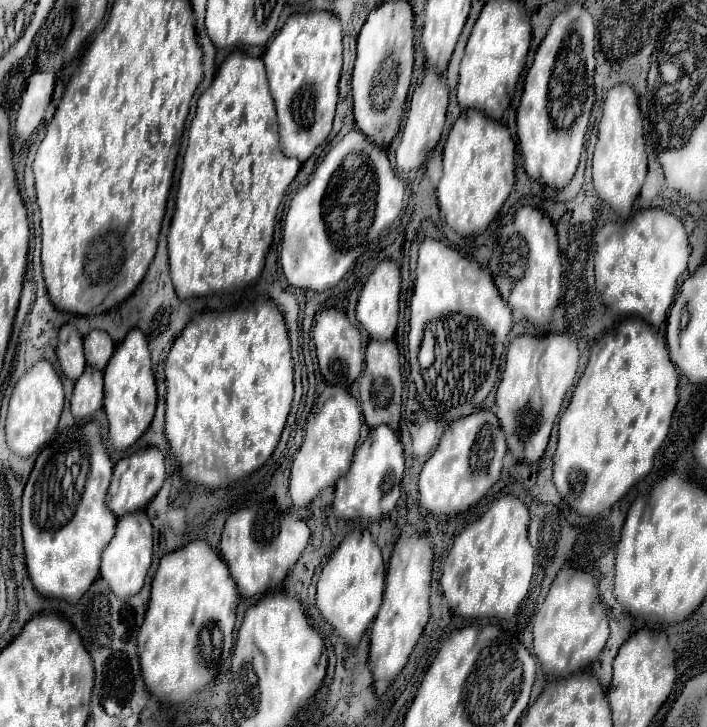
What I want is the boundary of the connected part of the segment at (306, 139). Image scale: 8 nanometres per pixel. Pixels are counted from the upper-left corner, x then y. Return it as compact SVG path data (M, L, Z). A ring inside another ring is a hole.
M331 12L291 14L263 54L263 62L269 78L269 90L277 108L277 122L279 122L283 150L287 156L293 156L299 162L305 162L331 132L335 106L337 106L337 82L343 66L341 38L343 38L341 22Z

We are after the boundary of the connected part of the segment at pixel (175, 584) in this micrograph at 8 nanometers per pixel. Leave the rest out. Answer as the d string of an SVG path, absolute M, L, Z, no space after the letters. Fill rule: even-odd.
M191 540L183 548L177 548L159 560L159 568L153 578L149 608L139 630L141 672L153 696L167 704L183 704L195 692L209 686L205 684L205 626L235 626L235 608L239 598L241 596L237 596L237 586L229 576L227 564L205 540Z

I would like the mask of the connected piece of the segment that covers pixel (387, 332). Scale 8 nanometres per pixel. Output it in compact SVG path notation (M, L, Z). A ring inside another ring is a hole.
M383 260L369 274L357 302L357 322L365 328L365 332L379 340L393 338L399 320L399 290L401 290L401 274L399 266L393 260Z

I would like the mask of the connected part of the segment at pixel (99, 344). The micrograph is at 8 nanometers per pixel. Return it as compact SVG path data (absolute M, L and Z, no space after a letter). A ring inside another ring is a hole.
M91 330L85 336L85 358L87 364L103 370L115 350L115 342L109 338L107 332L103 330Z

